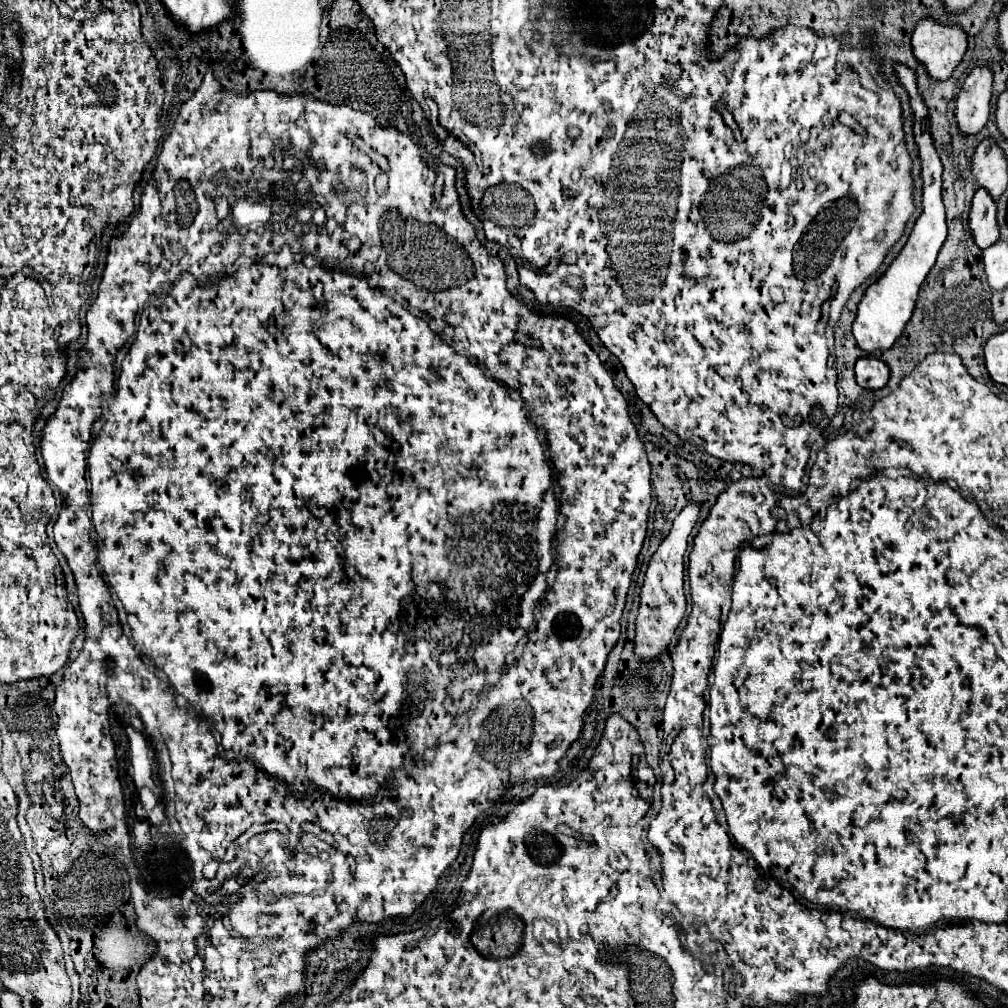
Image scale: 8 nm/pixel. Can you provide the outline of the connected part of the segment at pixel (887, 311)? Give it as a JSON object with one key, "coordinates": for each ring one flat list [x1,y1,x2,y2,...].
{"coordinates":[[899,64,895,68,899,82,907,88,909,98,911,98,911,106,915,110,915,140,919,146,919,156,921,156,921,174,923,174,923,212,915,222,915,228,907,240,907,244,903,246,903,250,899,252,899,256,893,260,893,264,887,268,887,272,867,288,863,300,859,302,859,310,857,310,857,318,853,322,853,336,857,340,857,346,865,352,875,352,875,350,887,350,893,346,893,342,901,336,905,324,911,318,911,312,915,308,915,300,917,300,917,292,919,286,923,284,925,276,929,274,929,270,935,266,937,254,947,238,947,222,945,222,945,206,943,206,943,164,939,158,939,152,935,150,933,144,933,136,931,136,931,128,927,126,927,106,923,102,923,96,917,88,917,76,915,70]]}

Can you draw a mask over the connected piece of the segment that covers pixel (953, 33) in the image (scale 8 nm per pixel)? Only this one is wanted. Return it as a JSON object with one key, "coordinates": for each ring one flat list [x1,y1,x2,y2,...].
{"coordinates":[[919,20,911,44,927,72,937,80,947,80,967,52,967,32,959,24]]}

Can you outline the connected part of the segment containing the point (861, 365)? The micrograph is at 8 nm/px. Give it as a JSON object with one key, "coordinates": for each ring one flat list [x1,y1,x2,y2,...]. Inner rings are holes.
{"coordinates":[[865,356,865,358,859,358,855,362,855,376,857,376,859,386,879,390,879,388,887,386,889,368,885,362,871,358,871,356]]}

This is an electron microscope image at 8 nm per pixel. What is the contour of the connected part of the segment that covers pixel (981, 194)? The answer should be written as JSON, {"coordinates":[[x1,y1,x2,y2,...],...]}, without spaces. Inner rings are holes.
{"coordinates":[[979,188,973,196,971,212,969,212,969,228,973,234,975,244,983,250,997,242,999,238,999,226,997,226,997,212,995,212,995,200,991,200,991,194,983,188]]}

